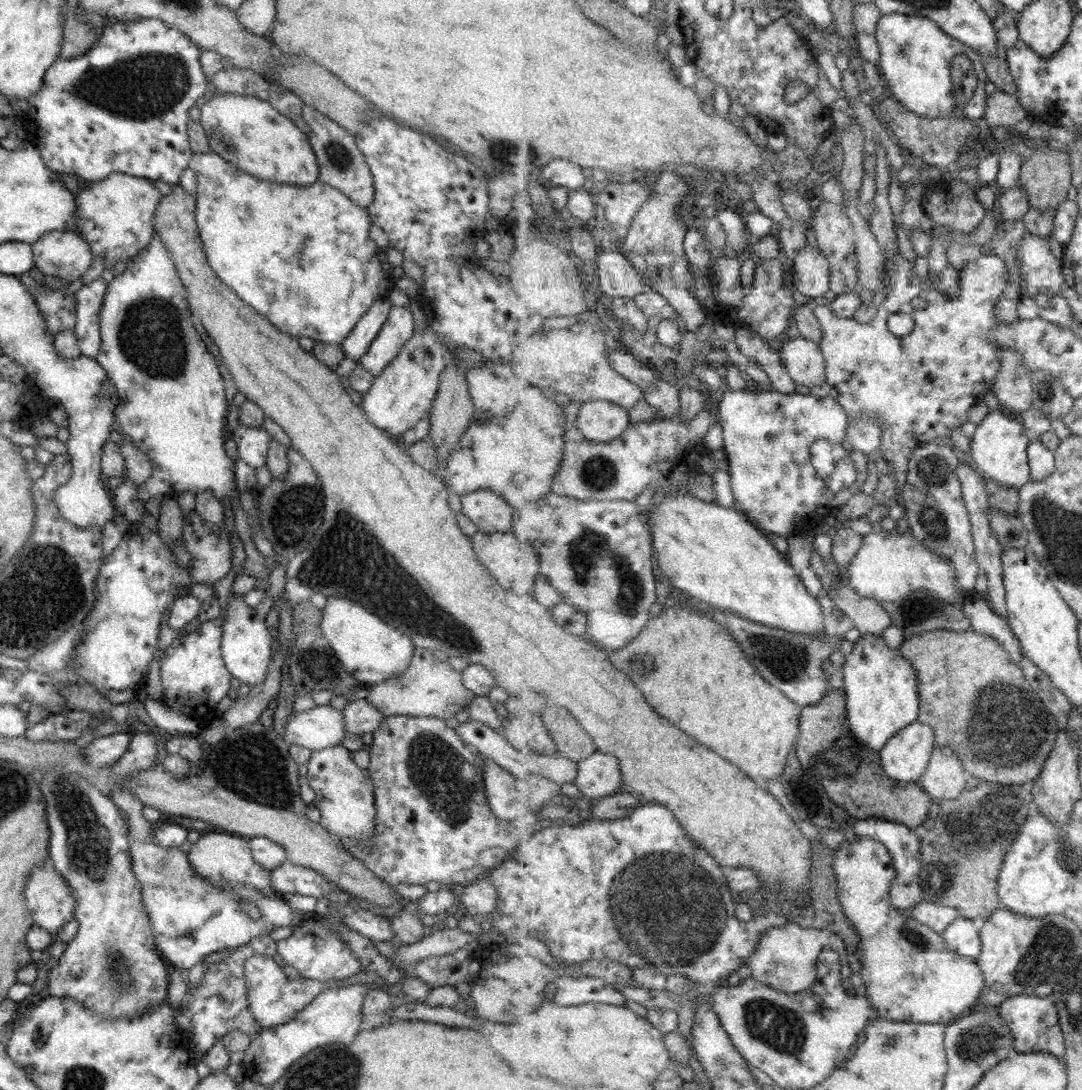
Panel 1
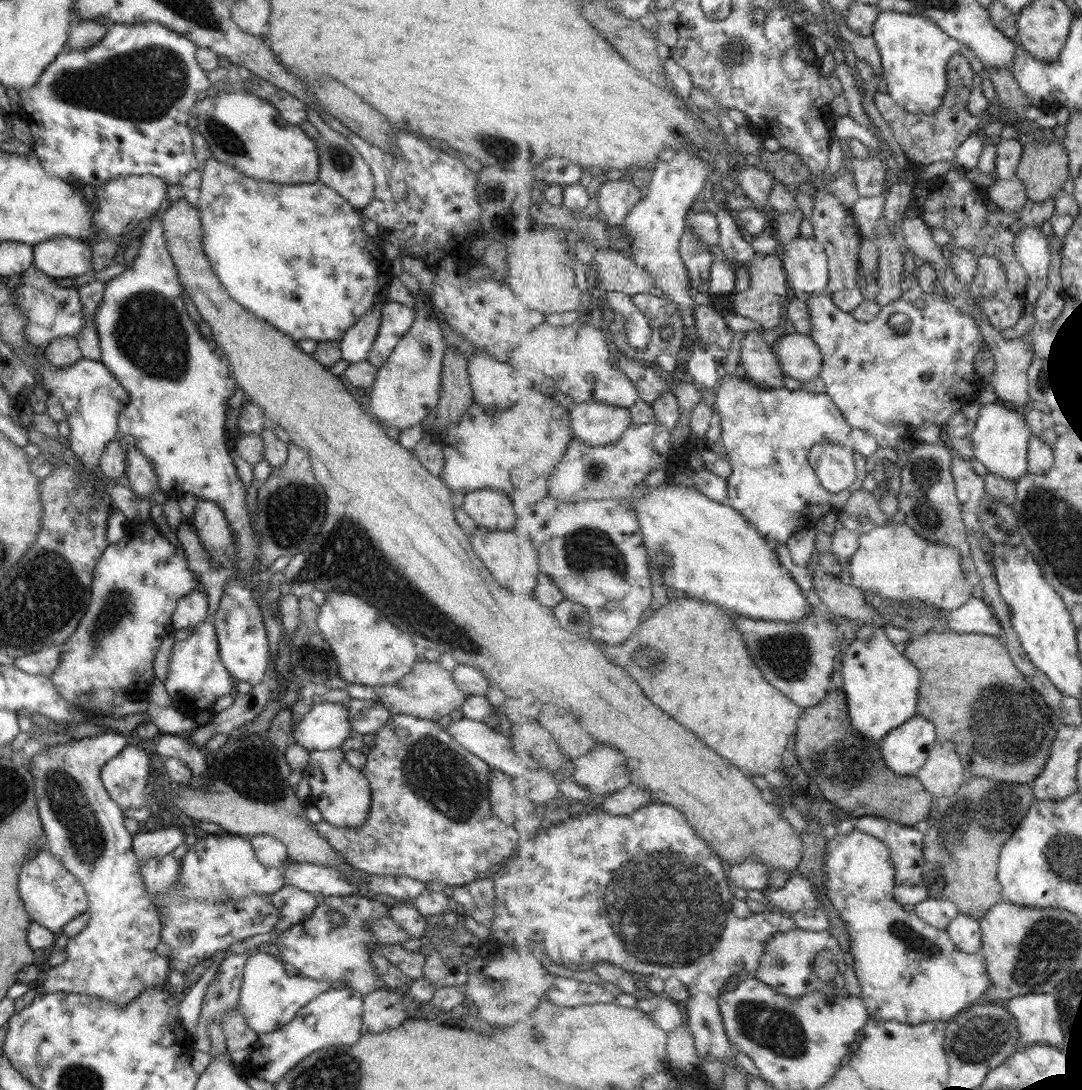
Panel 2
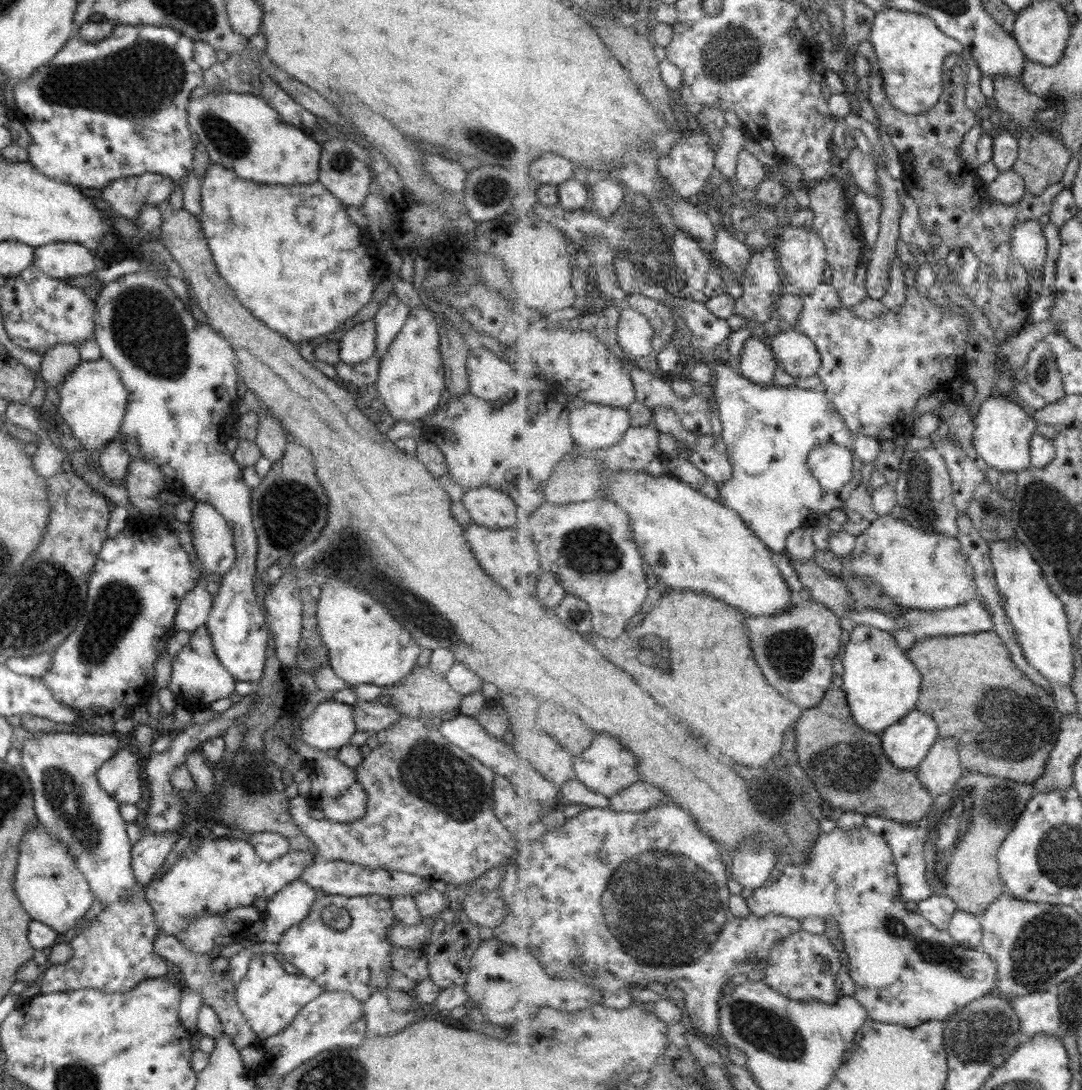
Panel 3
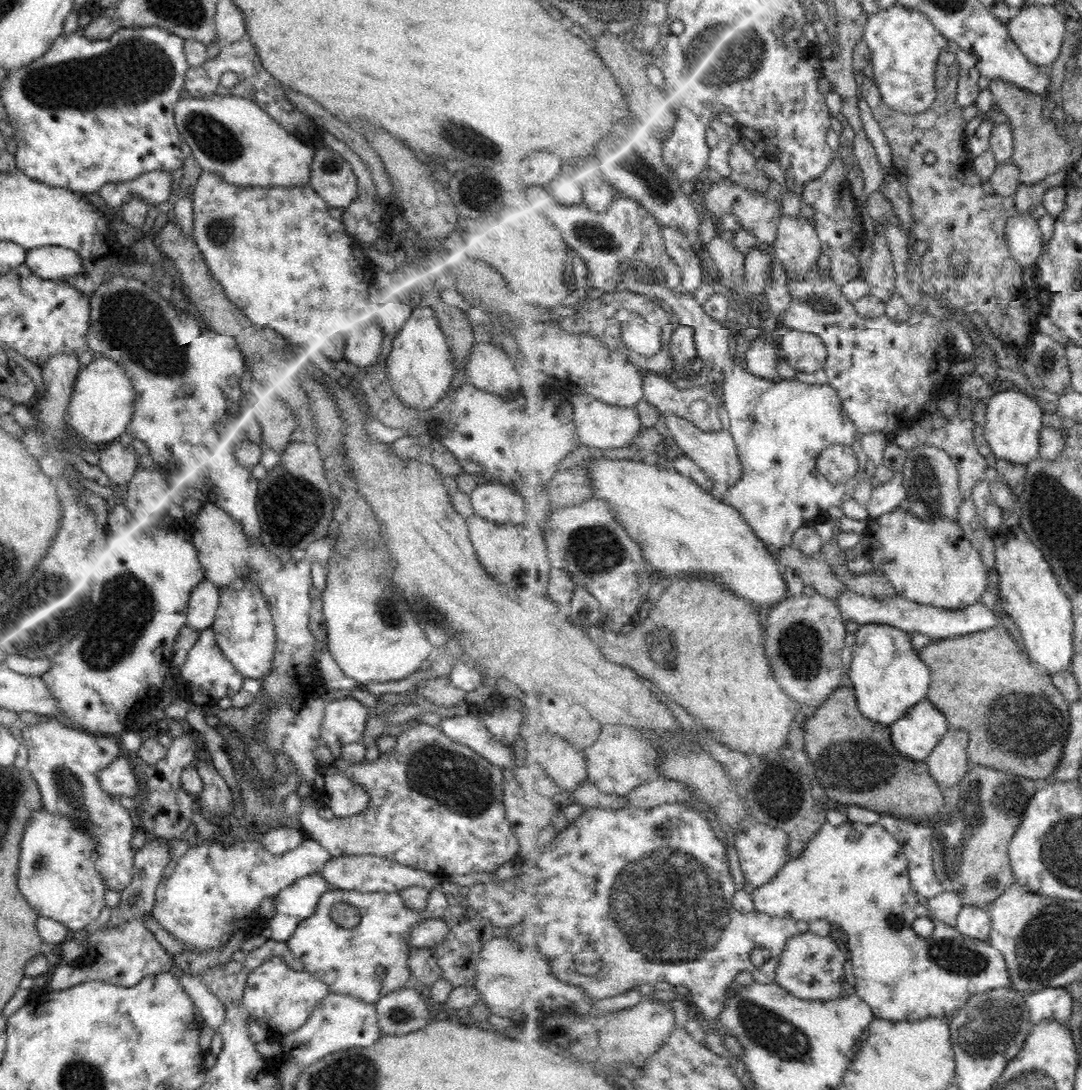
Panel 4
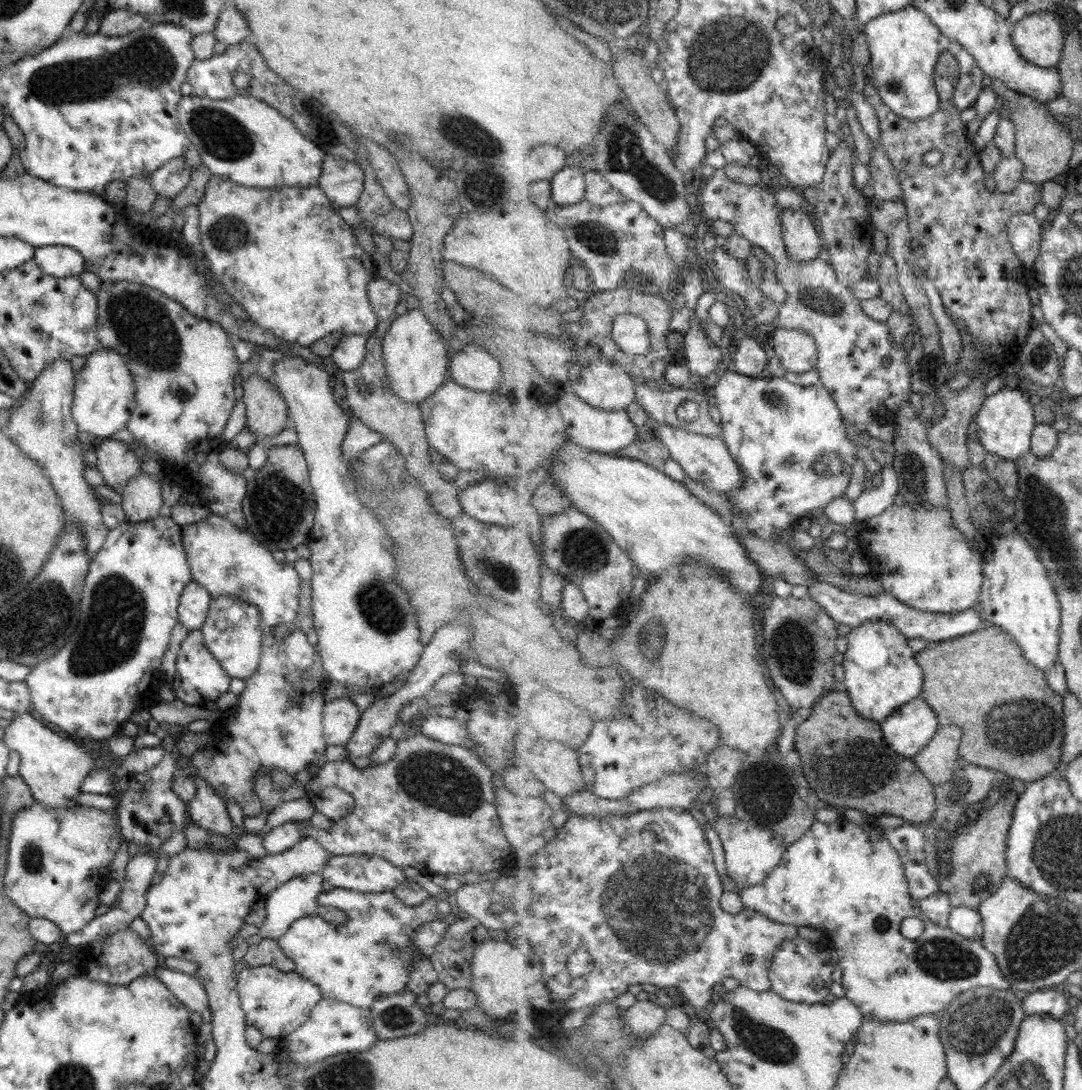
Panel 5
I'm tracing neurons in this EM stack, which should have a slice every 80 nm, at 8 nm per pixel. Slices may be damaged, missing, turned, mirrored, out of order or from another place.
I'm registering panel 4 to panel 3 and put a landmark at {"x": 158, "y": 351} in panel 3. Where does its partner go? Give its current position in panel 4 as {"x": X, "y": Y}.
{"x": 161, "y": 353}

